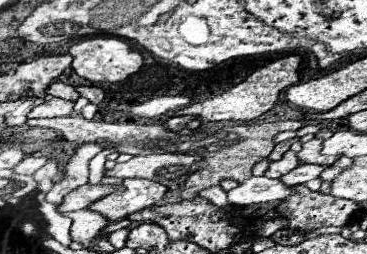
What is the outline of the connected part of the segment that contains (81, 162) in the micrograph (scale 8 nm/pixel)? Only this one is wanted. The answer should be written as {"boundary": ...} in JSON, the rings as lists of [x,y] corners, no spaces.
{"boundary":[[[84,143],[84,145],[76,147],[74,153],[72,153],[72,157],[68,159],[68,163],[62,169],[64,177],[58,183],[54,183],[54,187],[50,189],[50,193],[46,195],[46,199],[50,203],[58,205],[64,199],[66,193],[70,193],[72,189],[84,185],[88,181],[88,161],[96,153],[100,153],[100,145],[96,145],[96,143]]]}

